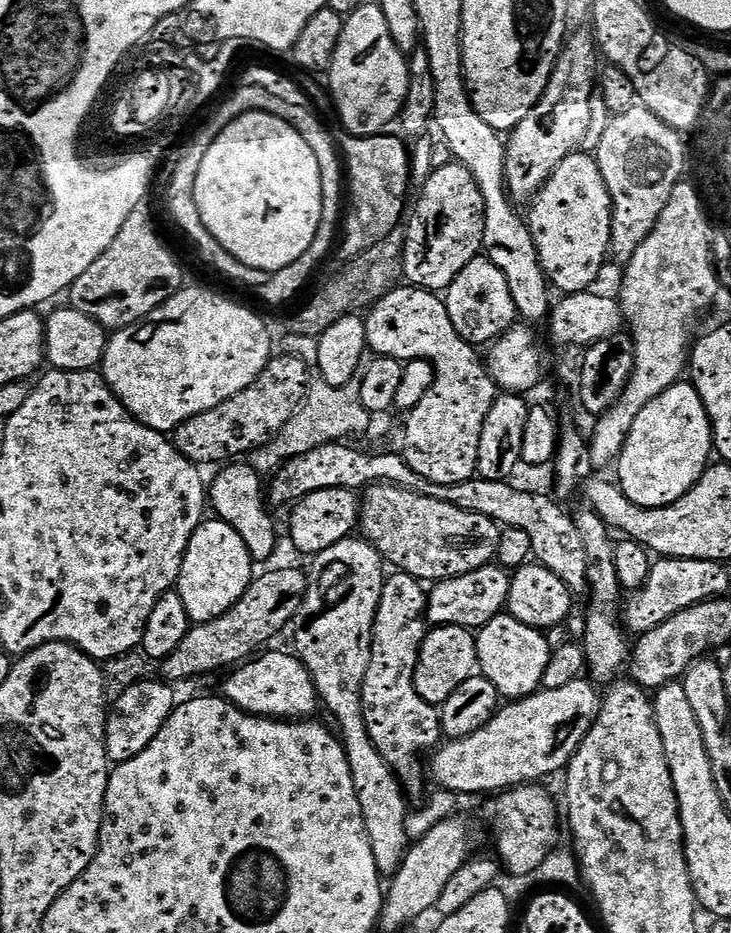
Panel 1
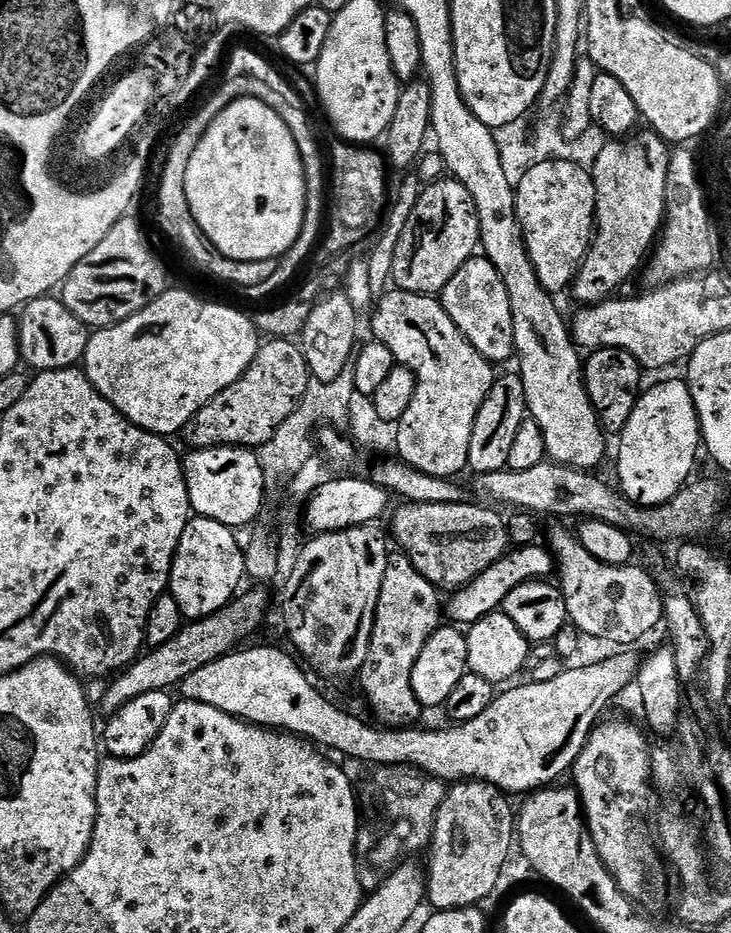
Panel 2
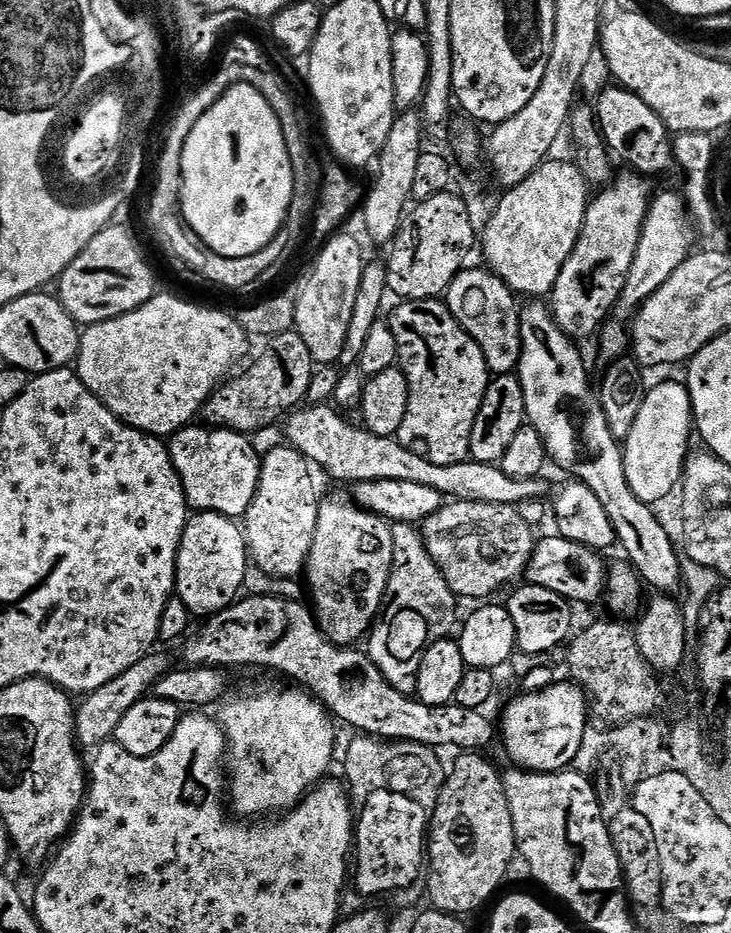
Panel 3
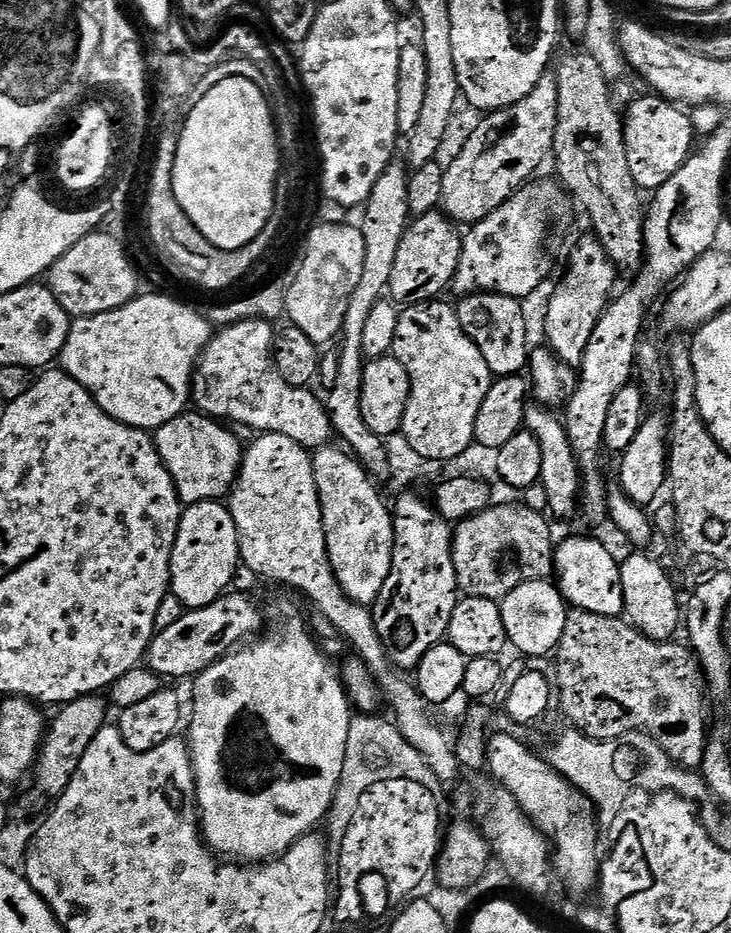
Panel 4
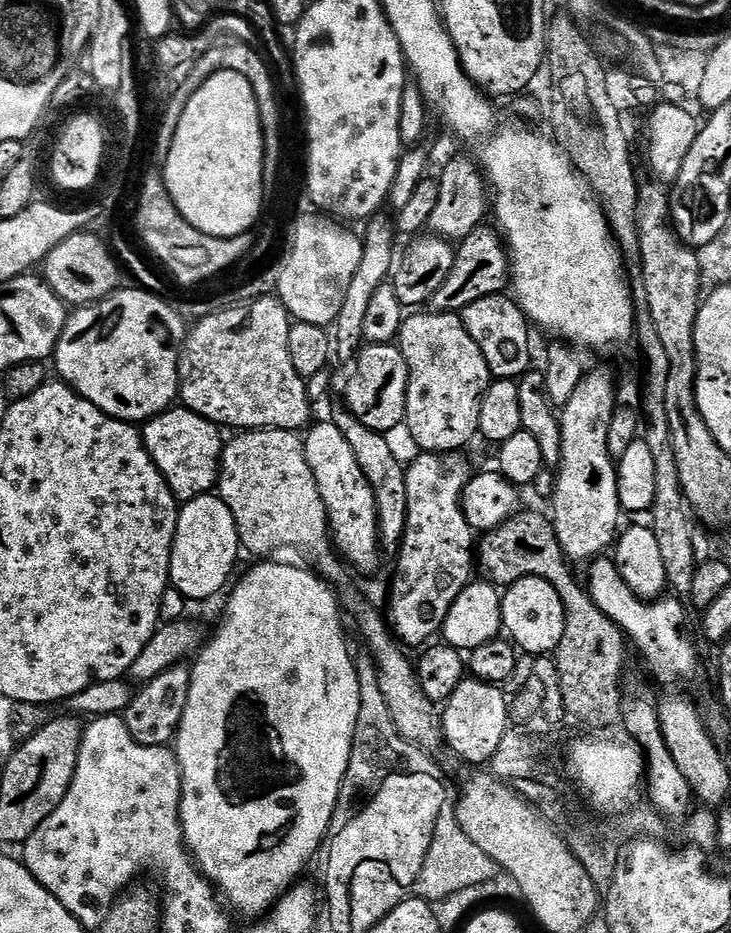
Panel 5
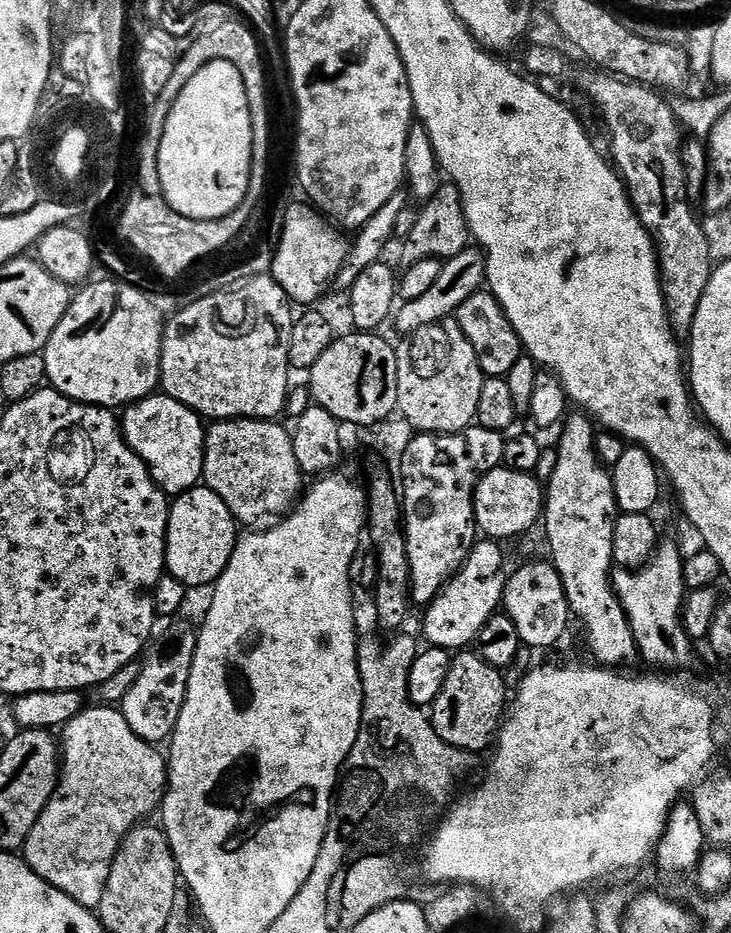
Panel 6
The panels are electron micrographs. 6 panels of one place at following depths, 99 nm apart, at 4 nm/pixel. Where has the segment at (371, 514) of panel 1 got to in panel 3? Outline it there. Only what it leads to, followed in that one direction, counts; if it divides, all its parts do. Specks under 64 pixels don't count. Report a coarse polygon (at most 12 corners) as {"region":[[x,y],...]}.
{"region":[[445,503],[422,535],[457,598],[525,573],[538,539],[515,506]]}

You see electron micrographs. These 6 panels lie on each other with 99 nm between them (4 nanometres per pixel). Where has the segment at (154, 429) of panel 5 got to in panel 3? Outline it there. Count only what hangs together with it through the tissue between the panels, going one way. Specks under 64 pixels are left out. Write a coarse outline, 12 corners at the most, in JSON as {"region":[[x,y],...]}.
{"region":[[189,426],[168,444],[189,509],[243,517],[262,456],[243,432]]}

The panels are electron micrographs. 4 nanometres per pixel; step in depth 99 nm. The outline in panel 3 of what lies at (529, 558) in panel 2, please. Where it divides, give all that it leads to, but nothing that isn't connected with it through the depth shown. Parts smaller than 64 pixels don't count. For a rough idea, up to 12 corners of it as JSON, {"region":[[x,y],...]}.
{"region":[[558,534],[537,539],[527,583],[573,605],[603,597],[606,564]]}

